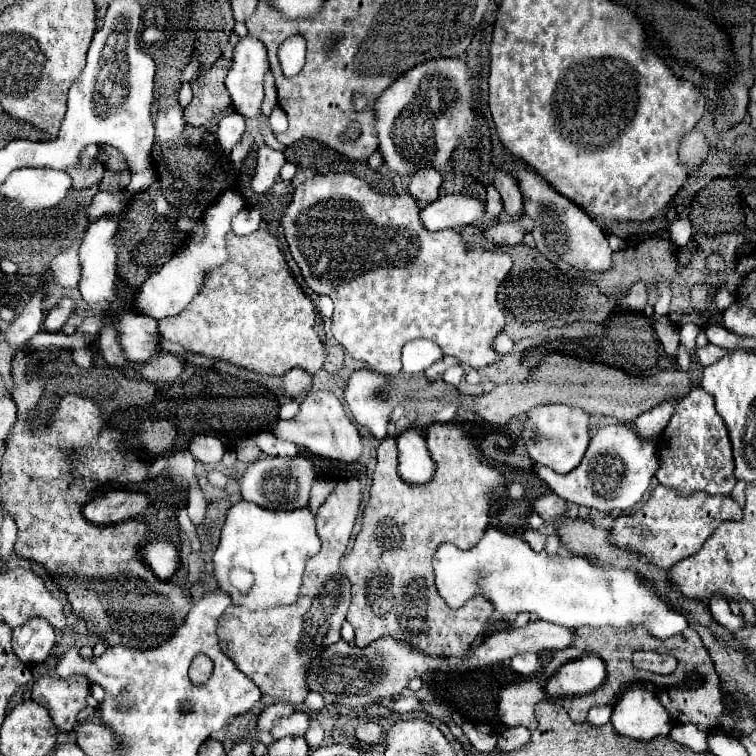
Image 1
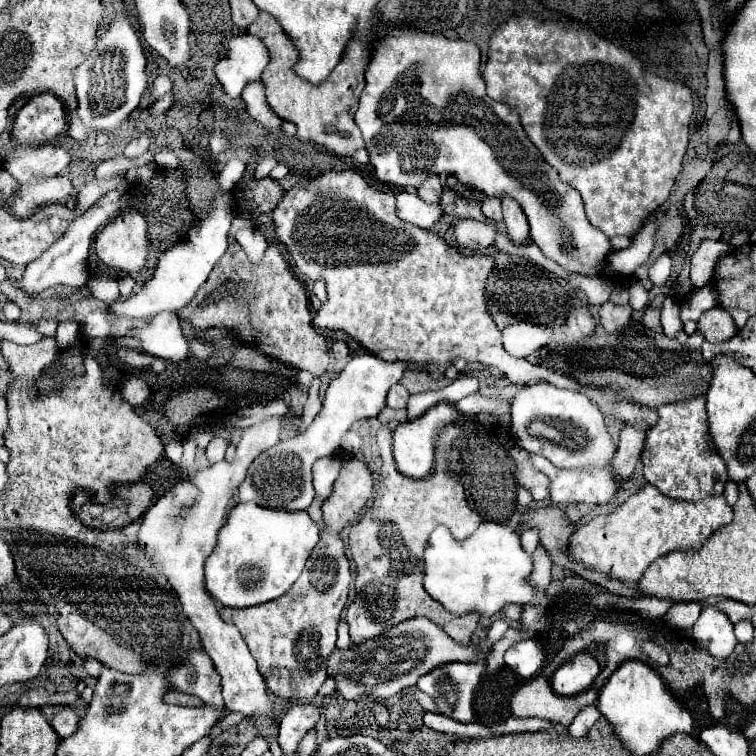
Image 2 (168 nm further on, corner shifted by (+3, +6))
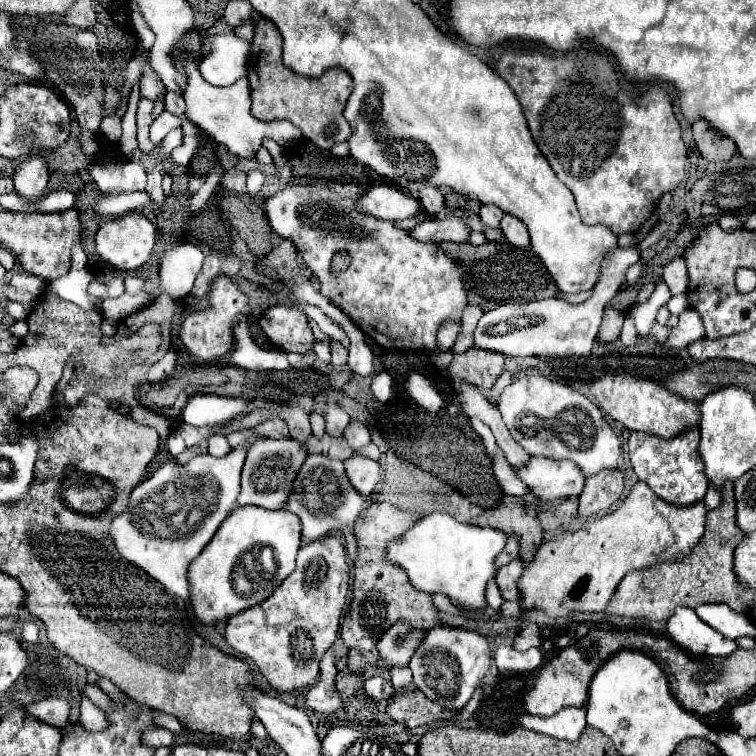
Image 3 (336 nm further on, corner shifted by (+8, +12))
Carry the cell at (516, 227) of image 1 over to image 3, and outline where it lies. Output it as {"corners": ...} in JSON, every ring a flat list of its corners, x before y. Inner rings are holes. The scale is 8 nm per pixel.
{"corners":[[429,218,421,224,417,224,415,228,407,230,411,238,419,240,419,242,433,242,433,244,441,244,441,242,465,242,469,236,469,226,459,220,459,218,447,218,447,220,437,220,437,218]]}

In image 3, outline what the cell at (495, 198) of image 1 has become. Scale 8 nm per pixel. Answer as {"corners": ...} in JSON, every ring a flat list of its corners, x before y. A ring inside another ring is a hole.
{"corners":[[489,204,489,206,481,206,479,216,481,216,481,222,483,222,485,226,489,226,489,228,499,228,499,222,501,222,501,218,503,218,503,212,501,212,497,206]]}

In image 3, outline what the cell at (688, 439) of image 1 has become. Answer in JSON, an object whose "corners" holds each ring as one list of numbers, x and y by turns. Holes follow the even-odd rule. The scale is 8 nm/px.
{"corners":[[689,430,671,440,663,440,659,436,643,432,631,432,629,458,637,478,647,482,649,488,669,504,691,506,695,502,701,502,707,492,709,480,705,472,701,472,701,460,699,460,701,456,697,456,697,440,699,440,699,430]]}

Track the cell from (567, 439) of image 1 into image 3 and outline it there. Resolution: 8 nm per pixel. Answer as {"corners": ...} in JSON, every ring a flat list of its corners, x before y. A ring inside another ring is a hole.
{"corners":[[541,374,519,378,501,392,497,408,511,436,529,456,573,460,585,478,621,466,619,456,623,458,623,450,619,450,619,438,605,422,603,412,581,392,561,382,553,382]]}

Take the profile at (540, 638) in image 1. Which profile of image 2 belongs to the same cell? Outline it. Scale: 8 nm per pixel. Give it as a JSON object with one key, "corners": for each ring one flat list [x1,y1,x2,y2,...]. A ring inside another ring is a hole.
{"corners":[[412,618,392,626,382,636,362,642,360,648,354,648,354,652,352,648,336,648,328,656,328,676,336,680,336,692,342,698,356,700,360,696,368,696,372,700,384,702,390,696,416,686,422,674,428,674,438,666,450,662,476,662,482,656,478,644,480,642,462,646,428,618]]}

